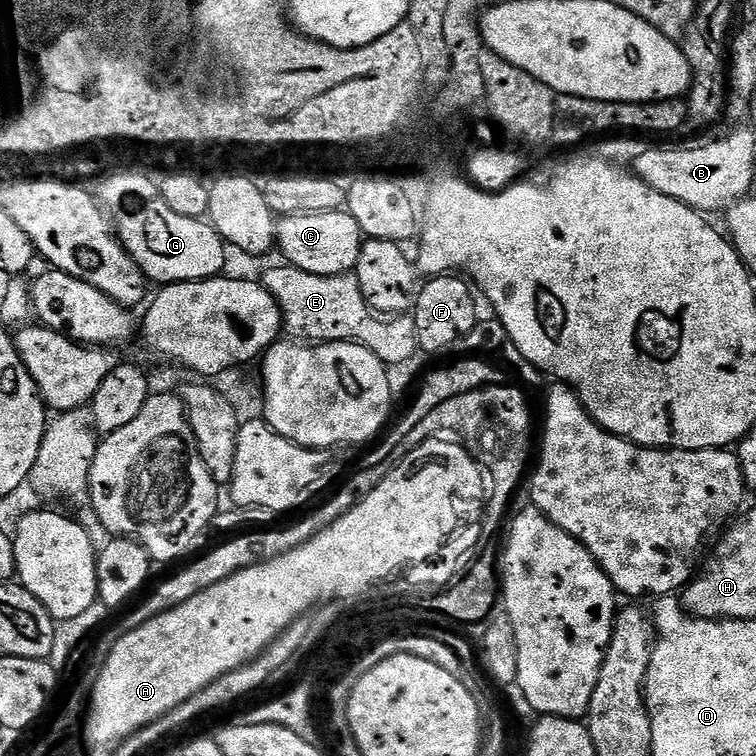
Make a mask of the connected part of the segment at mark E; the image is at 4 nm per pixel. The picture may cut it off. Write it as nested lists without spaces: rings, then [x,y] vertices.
[[[291,266],[283,267],[270,269],[262,277],[262,283],[284,309],[286,328],[289,333],[293,332],[293,337],[308,342],[346,340],[362,344],[388,366],[404,364],[412,355],[420,352],[415,315],[385,318],[373,312],[355,275],[319,276]]]

